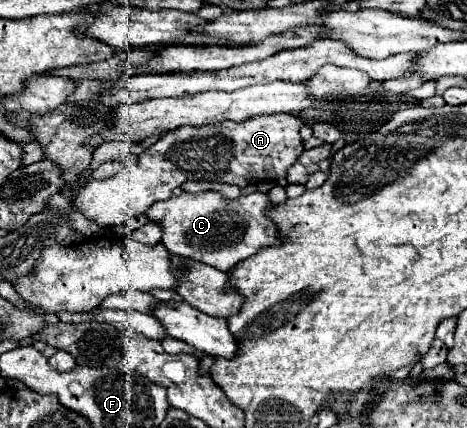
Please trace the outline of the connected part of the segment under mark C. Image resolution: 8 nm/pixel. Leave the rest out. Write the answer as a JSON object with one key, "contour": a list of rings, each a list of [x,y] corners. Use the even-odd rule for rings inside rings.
{"contour":[[[217,191],[201,193],[181,193],[167,201],[157,201],[147,211],[147,219],[163,227],[161,243],[169,253],[181,255],[183,259],[193,259],[217,267],[219,271],[231,271],[237,263],[255,255],[265,245],[275,245],[279,241],[277,227],[267,217],[271,201],[265,193],[241,195],[233,201],[223,199]]]}

